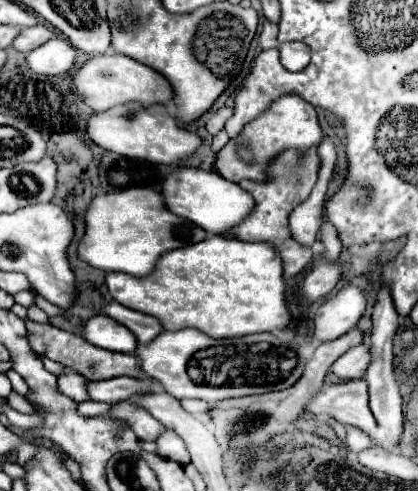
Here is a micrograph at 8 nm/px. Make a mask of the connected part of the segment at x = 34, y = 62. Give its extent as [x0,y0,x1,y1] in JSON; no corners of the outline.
[26,37,78,75]

